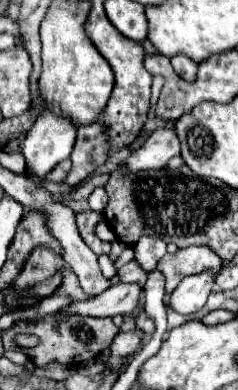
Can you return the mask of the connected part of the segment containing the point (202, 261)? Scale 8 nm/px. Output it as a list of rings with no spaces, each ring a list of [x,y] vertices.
[[[186,247],[178,249],[176,253],[166,253],[158,261],[158,269],[166,277],[166,291],[174,291],[176,285],[186,277],[200,273],[204,269],[218,271],[222,267],[222,259],[214,253],[208,251],[208,247]]]

